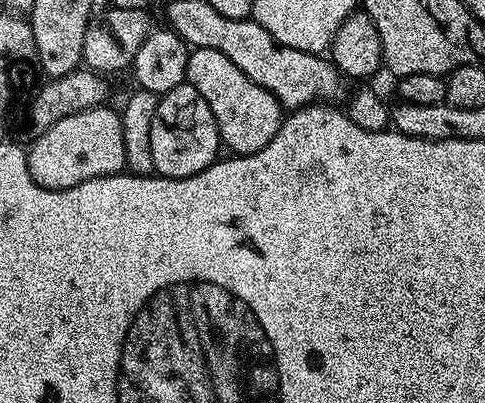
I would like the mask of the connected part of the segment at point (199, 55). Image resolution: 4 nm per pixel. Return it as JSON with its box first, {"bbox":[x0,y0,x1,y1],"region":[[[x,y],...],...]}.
{"bbox":[187,48,285,156],"region":[[[191,48],[187,53],[187,79],[209,102],[209,110],[213,110],[213,118],[219,127],[219,138],[224,149],[232,148],[232,153],[248,156],[273,142],[277,130],[283,125],[285,109],[278,98],[269,94],[257,82],[245,78],[221,50],[205,50]]]}

